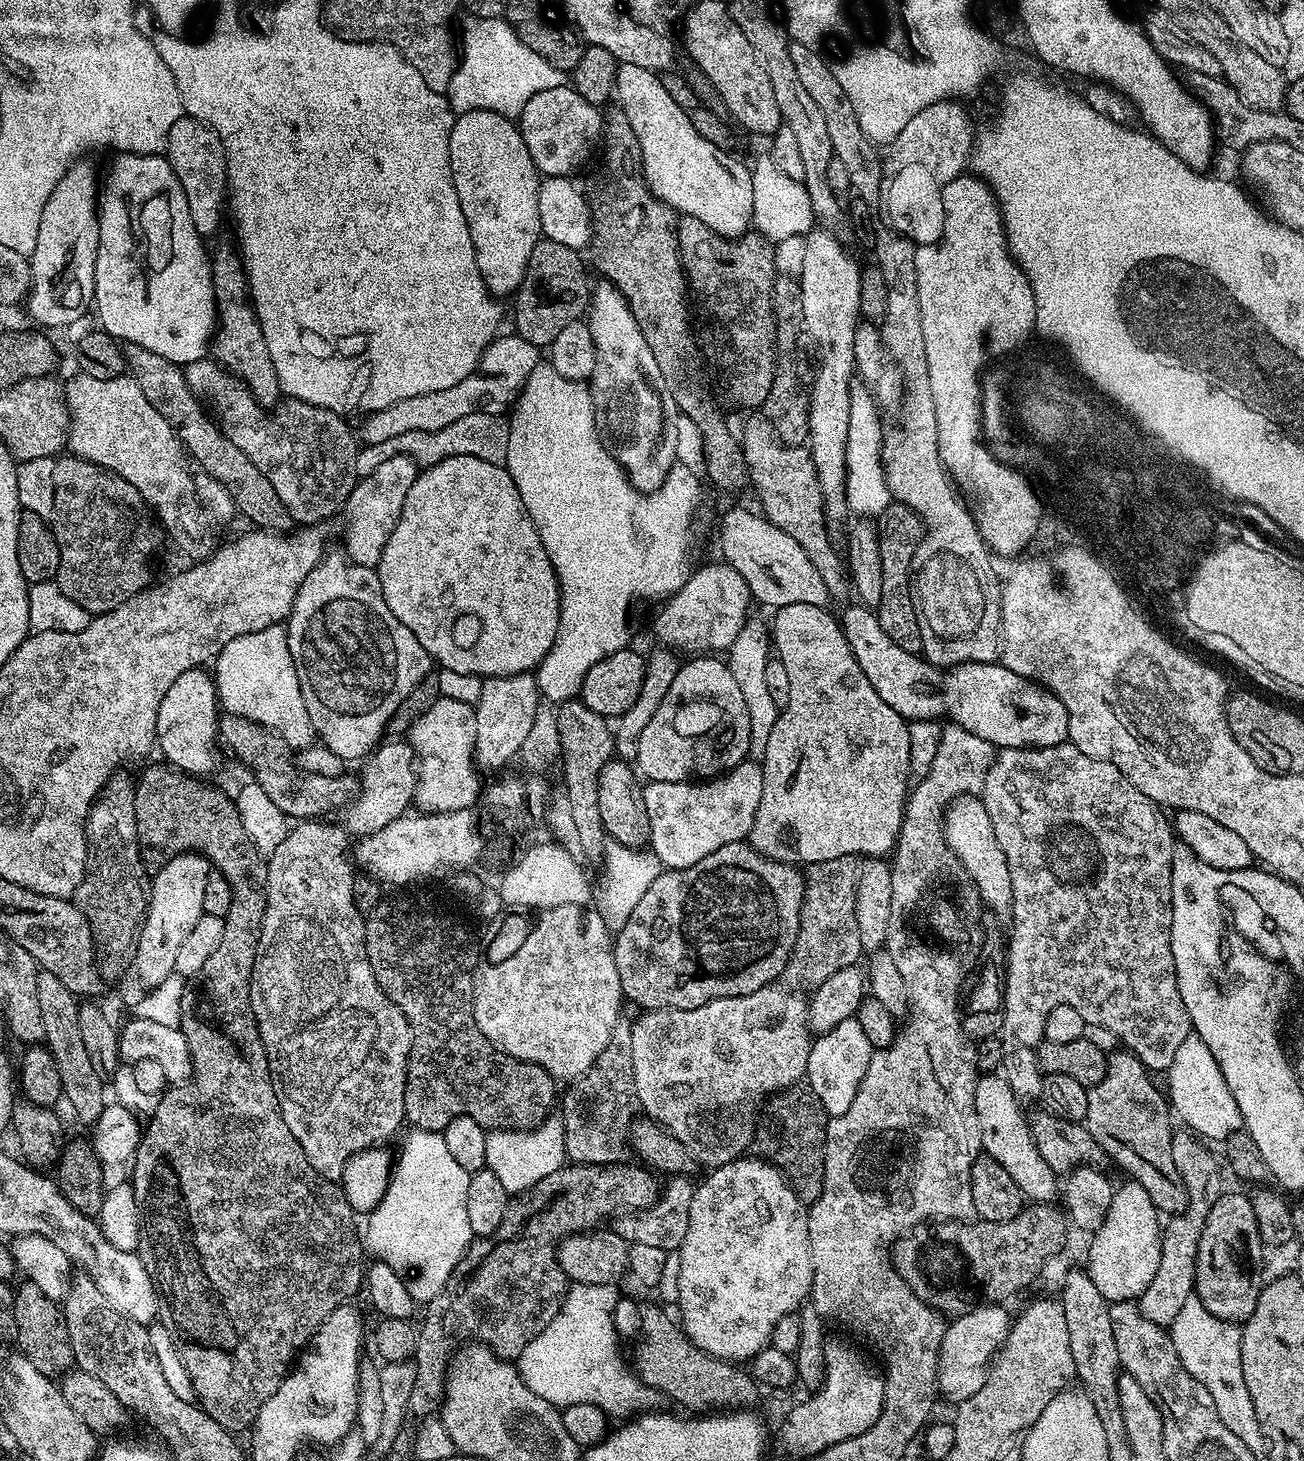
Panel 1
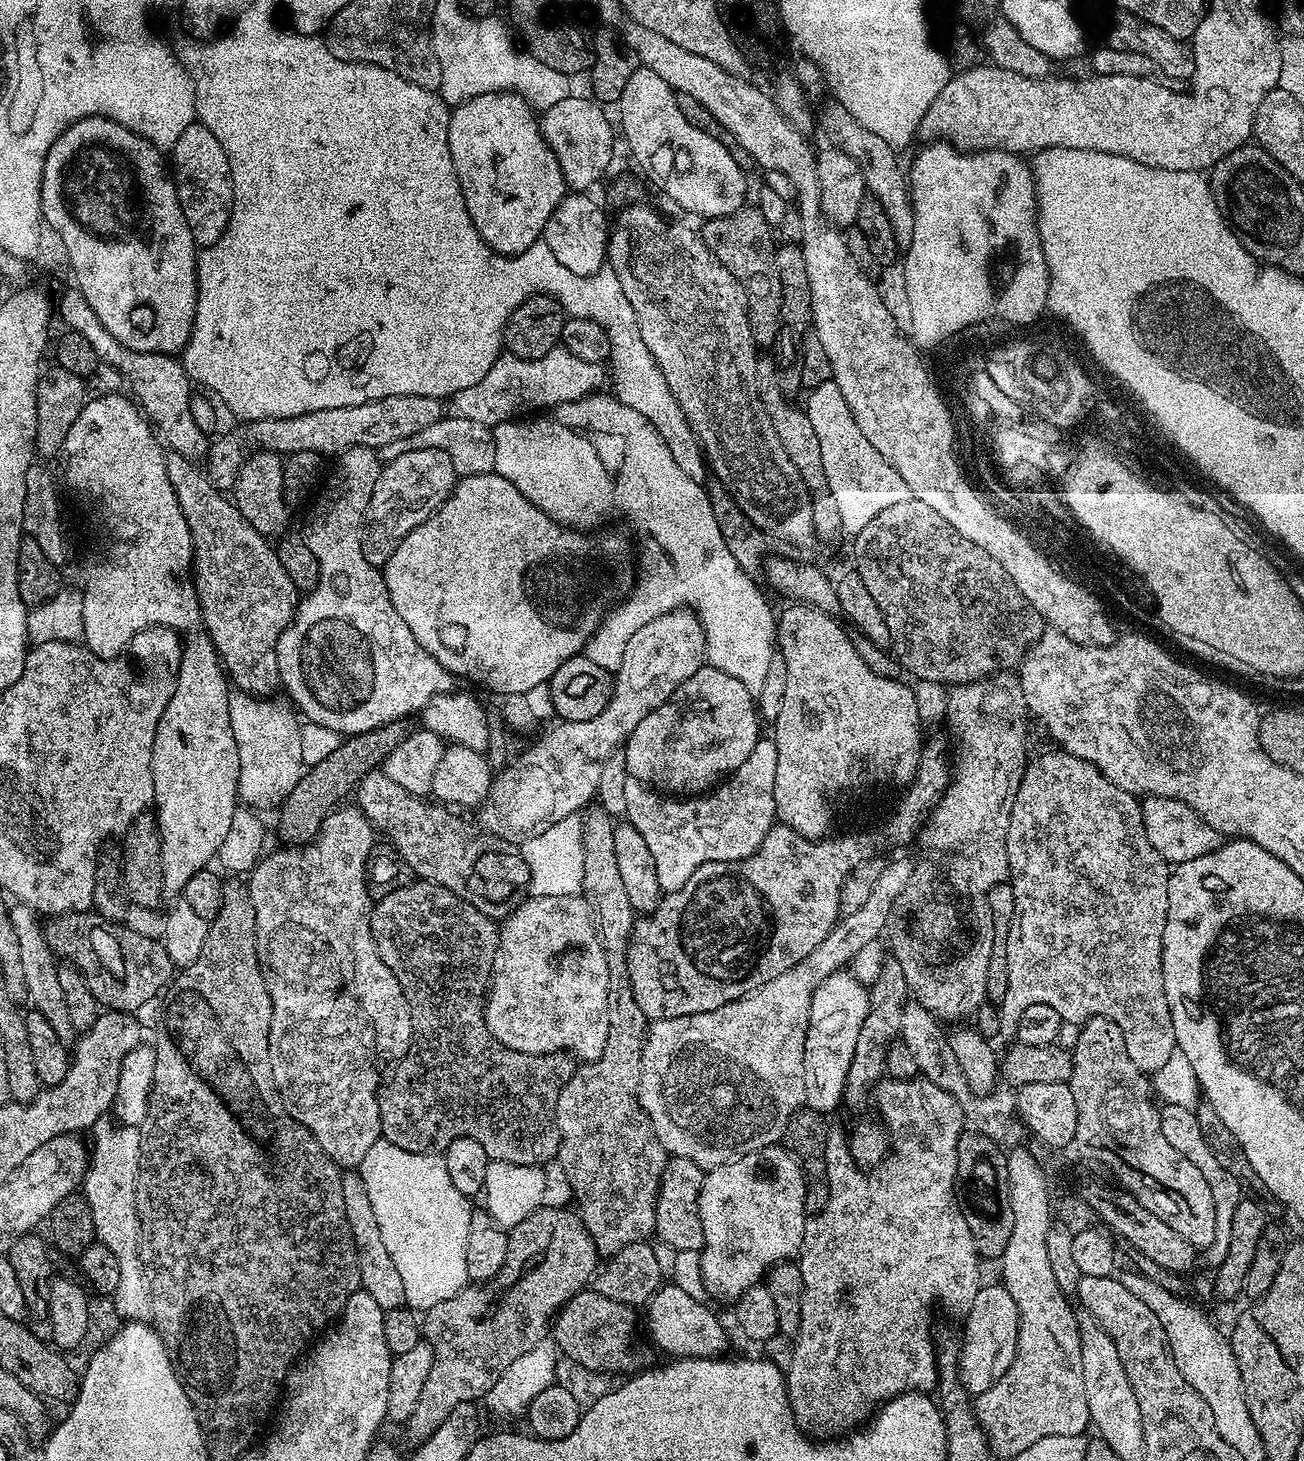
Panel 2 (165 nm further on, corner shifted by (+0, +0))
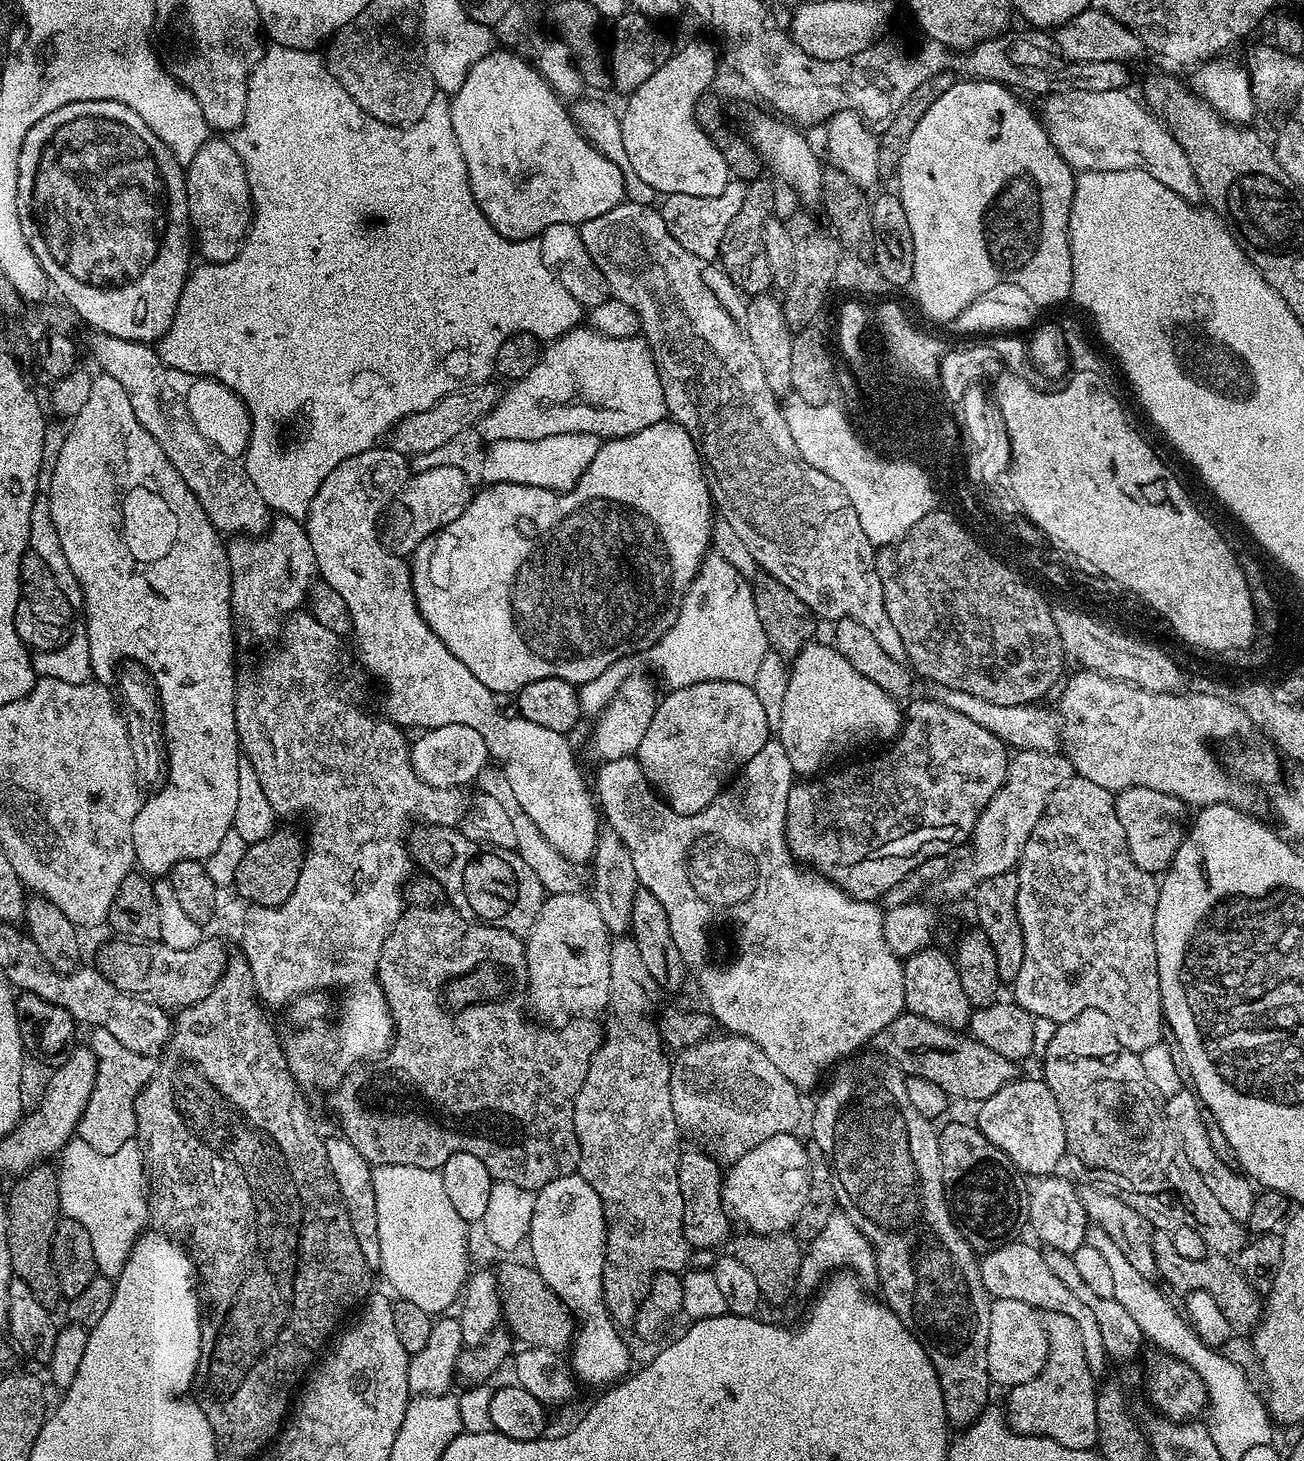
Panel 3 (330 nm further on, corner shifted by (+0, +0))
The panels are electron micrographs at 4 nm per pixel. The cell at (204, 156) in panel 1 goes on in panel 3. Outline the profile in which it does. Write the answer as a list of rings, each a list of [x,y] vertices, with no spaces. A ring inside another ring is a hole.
[[[209,138],[194,154],[194,162],[186,165],[184,173],[184,189],[186,190],[186,202],[188,203],[188,222],[194,244],[200,247],[200,252],[209,264],[221,264],[230,262],[238,254],[238,250],[244,244],[244,237],[248,234],[248,228],[252,224],[252,191],[250,182],[246,178],[246,166],[242,166],[242,158],[234,150],[231,139]]]

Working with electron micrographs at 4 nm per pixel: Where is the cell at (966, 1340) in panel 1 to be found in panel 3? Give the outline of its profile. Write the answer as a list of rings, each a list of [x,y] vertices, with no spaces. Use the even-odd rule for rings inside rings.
[[[1014,1298],[993,1299],[990,1310],[990,1342],[986,1342],[986,1366],[989,1381],[993,1385],[1001,1384],[1001,1389],[1004,1390],[1030,1382],[1030,1378],[1034,1378],[1044,1369],[1047,1357],[1048,1339],[1041,1313],[1031,1308],[1026,1302],[1014,1302]]]

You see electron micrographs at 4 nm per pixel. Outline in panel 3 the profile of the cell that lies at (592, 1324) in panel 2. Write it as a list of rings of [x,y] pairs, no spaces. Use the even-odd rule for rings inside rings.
[[[531,1263],[504,1264],[495,1269],[497,1290],[500,1296],[502,1320],[508,1323],[507,1331],[517,1336],[521,1345],[530,1348],[545,1348],[557,1354],[563,1353],[574,1340],[574,1317],[567,1304],[559,1300],[546,1286],[542,1274],[536,1272]]]

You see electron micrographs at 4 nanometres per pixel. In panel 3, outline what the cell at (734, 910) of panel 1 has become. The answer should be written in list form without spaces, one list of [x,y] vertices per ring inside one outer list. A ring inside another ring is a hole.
[[[939,699],[911,700],[907,701],[909,704],[906,704],[906,711],[902,716],[900,735],[885,747],[888,749],[881,756],[876,756],[873,760],[860,760],[857,764],[848,764],[837,772],[829,771],[815,778],[801,779],[793,783],[790,794],[786,798],[786,842],[792,859],[807,866],[819,876],[825,876],[827,880],[837,884],[845,894],[853,896],[856,900],[879,901],[892,887],[898,886],[911,871],[927,859],[947,856],[954,853],[959,844],[967,845],[972,835],[972,827],[976,825],[982,810],[986,810],[990,798],[994,798],[994,794],[1000,789],[1008,773],[1009,745],[998,739],[993,732],[986,730],[978,722],[970,722],[970,718],[950,710],[946,705],[941,704]]]

